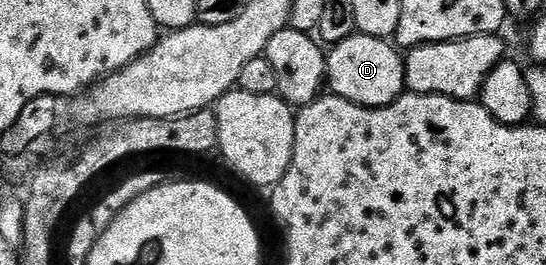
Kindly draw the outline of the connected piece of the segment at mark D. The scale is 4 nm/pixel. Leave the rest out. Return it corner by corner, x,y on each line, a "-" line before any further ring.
358,33
350,35
326,52
326,82
330,90
342,99
359,103
363,107
388,107
394,99
404,94
407,86
403,68
404,56
398,53
400,54
388,40

